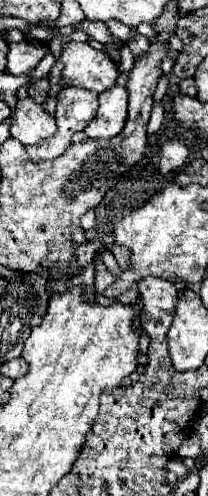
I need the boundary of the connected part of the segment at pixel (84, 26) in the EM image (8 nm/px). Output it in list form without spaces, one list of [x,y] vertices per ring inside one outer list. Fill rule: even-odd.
[[[81,20],[79,24],[73,24],[75,30],[81,30],[85,34],[89,34],[93,40],[99,40],[101,44],[107,44],[107,42],[115,42],[115,44],[123,44],[119,38],[115,38],[109,28],[105,26],[105,22],[91,22],[91,20]]]

